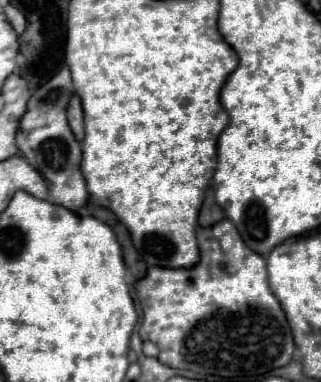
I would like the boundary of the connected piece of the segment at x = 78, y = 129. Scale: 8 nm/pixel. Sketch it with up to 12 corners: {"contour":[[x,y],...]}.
{"contour":[[73,95],[67,107],[69,127],[83,139],[81,101]]}

